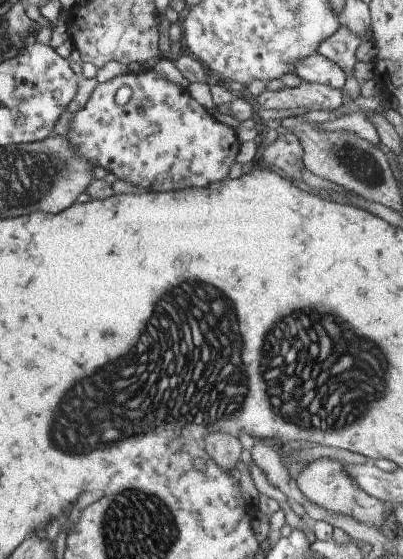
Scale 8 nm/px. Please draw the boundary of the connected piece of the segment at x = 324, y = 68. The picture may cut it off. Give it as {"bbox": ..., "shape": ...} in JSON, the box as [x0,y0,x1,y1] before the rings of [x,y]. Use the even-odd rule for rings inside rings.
{"bbox":[292,53,345,91],"shape":[[[317,53],[297,62],[292,72],[303,82],[327,84],[340,91],[345,85],[345,72],[333,61]]]}

